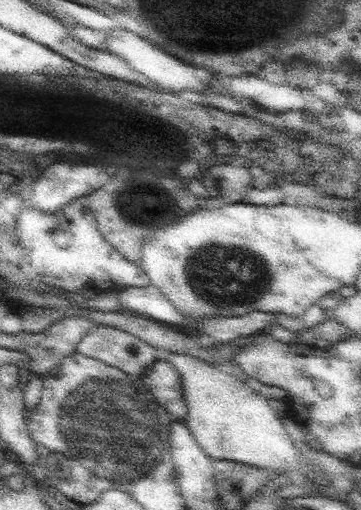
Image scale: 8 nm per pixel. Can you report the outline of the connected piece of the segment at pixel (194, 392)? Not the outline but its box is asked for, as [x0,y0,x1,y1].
[167,353,319,477]

